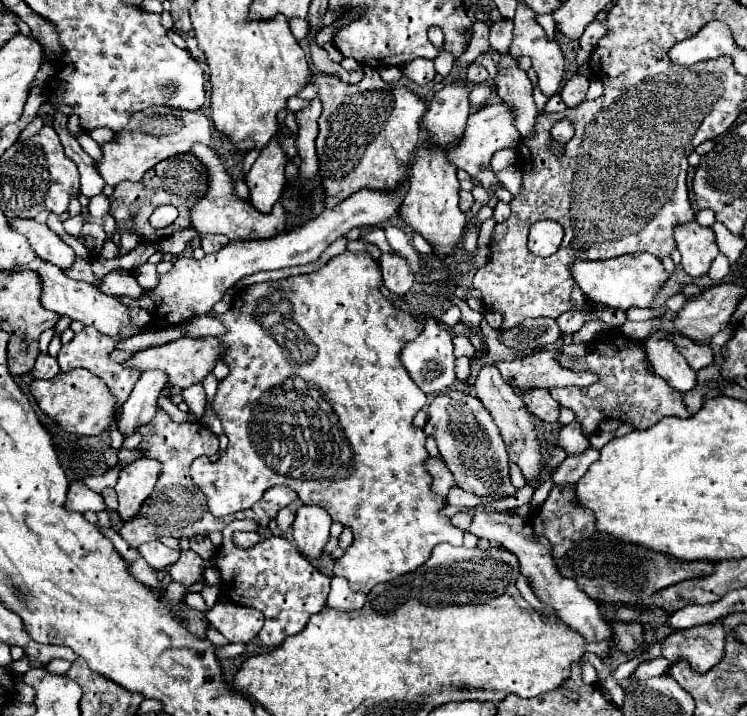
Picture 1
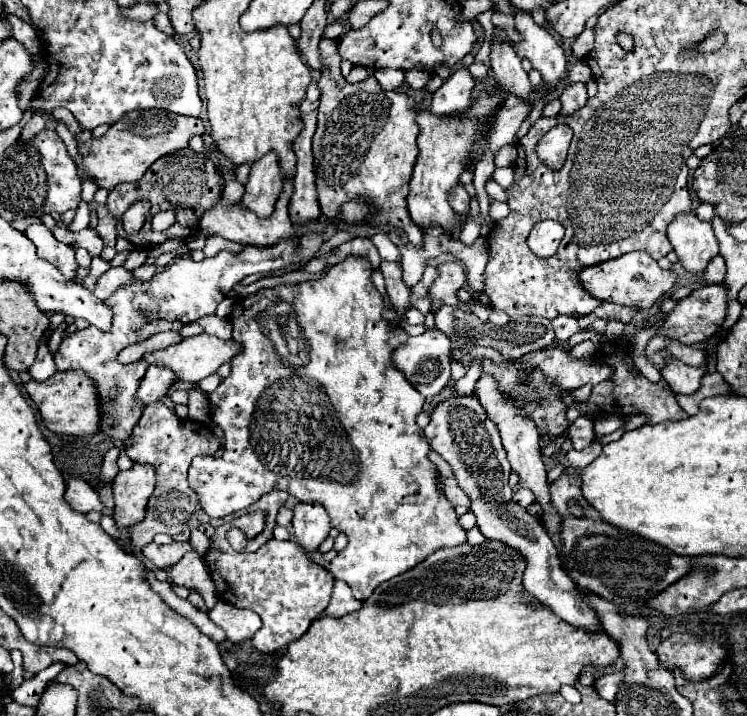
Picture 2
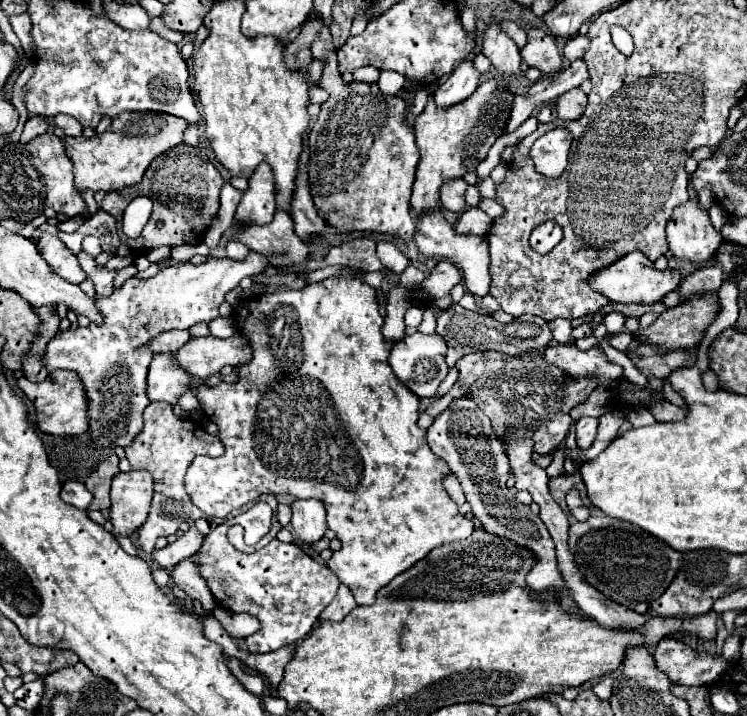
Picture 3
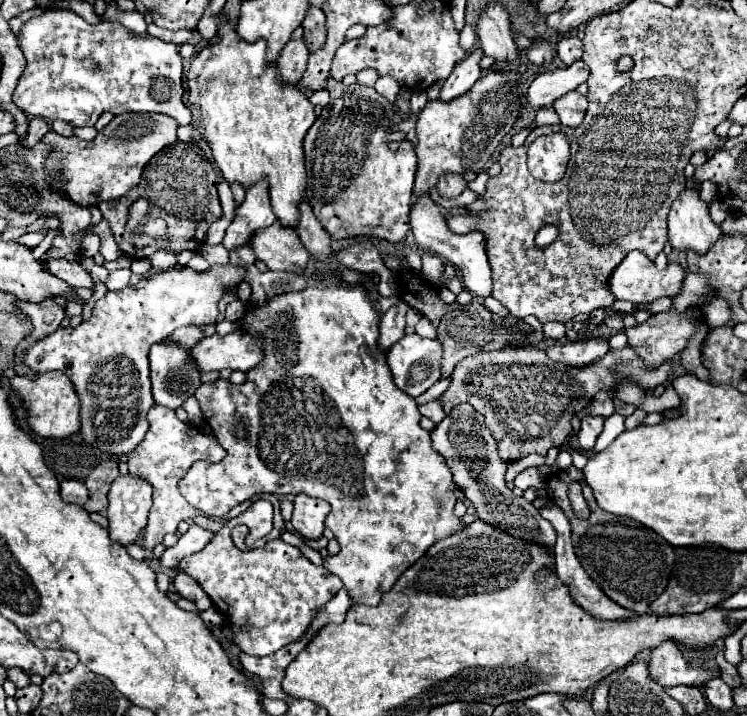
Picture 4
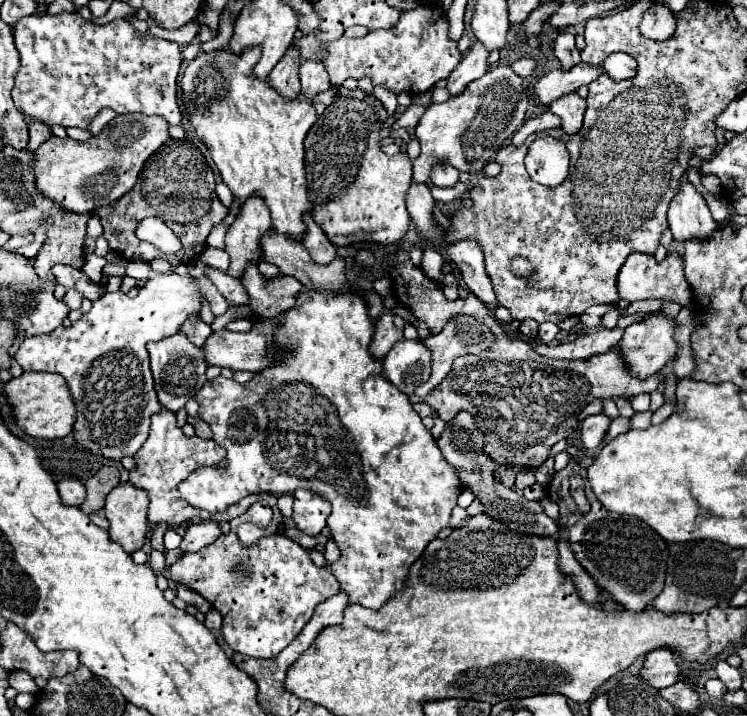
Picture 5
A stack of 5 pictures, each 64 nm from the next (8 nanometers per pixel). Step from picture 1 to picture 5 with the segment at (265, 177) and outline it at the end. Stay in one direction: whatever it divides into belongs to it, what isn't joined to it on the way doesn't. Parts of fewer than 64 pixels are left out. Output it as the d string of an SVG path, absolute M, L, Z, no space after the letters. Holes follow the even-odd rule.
M256 194L254 198L248 198L226 234L226 252L232 260L228 268L230 276L240 278L246 262L260 260L260 236L270 228L270 224L272 218L266 202Z

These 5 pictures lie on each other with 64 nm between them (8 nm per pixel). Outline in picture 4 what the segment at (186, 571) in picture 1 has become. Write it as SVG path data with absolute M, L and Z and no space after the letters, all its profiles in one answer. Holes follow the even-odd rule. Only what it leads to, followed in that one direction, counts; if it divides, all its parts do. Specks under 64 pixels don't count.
M178 570L174 576L174 588L182 598L192 600L198 610L208 610L212 606L212 600L208 598L208 594L202 590L202 586L196 582L196 578L192 578L190 574L186 574L184 570Z

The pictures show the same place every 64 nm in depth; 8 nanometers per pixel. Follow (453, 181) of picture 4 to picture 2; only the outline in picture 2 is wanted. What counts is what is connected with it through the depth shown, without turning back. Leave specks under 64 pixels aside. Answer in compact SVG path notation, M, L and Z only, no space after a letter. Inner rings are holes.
M458 184L458 186L454 188L454 194L452 194L450 202L454 202L454 208L458 210L458 214L466 214L466 212L470 210L470 196L468 196L468 192L464 190L462 184Z

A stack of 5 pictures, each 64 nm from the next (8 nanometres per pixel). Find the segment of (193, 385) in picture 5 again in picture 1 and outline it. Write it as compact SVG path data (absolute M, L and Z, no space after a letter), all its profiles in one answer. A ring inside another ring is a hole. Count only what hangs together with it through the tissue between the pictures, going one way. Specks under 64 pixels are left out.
M160 370L142 372L130 398L122 404L122 416L118 420L118 432L128 438L140 426L146 426L158 414L158 396L166 386L166 376Z

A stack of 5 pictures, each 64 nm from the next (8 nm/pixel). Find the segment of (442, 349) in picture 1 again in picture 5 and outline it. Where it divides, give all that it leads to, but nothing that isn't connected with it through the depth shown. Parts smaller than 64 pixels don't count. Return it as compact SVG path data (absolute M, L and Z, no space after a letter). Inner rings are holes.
M402 338L384 358L384 376L404 394L412 396L416 388L430 380L432 350L420 340Z

